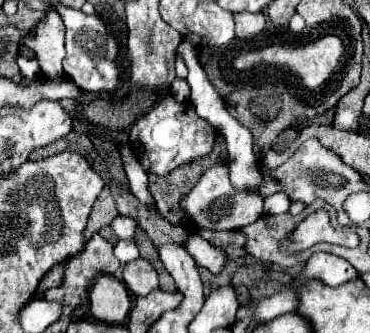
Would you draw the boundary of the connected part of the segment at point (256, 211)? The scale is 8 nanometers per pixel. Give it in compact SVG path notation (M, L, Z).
M214 165L208 171L202 173L200 181L180 197L180 209L196 223L198 229L208 231L228 231L228 229L240 229L242 225L250 225L254 217L262 215L262 195L250 195L250 193L238 193L230 185L228 179L228 167L226 165Z

